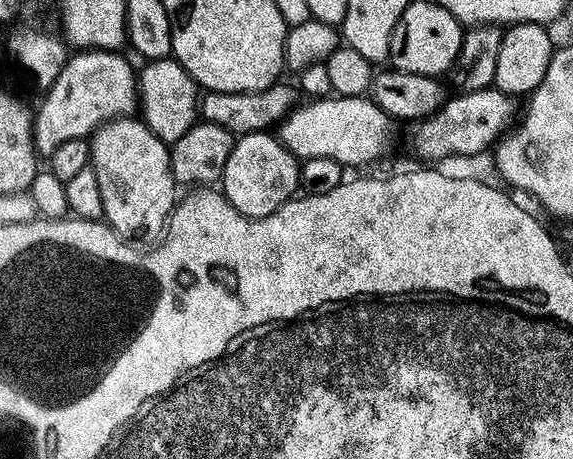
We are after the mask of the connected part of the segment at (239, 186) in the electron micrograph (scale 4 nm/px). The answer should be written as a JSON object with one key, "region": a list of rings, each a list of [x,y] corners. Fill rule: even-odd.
{"region":[[[269,132],[243,134],[234,141],[231,156],[219,183],[223,197],[236,213],[248,218],[262,218],[278,210],[298,193],[301,180],[299,159],[277,136]]]}

